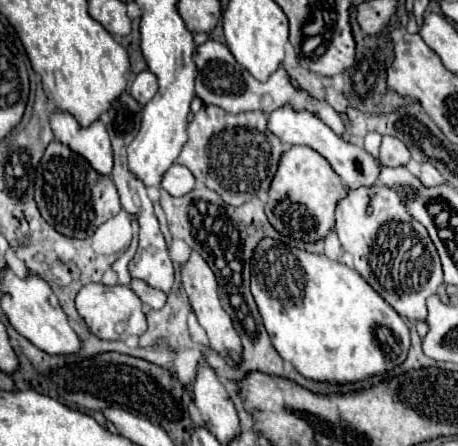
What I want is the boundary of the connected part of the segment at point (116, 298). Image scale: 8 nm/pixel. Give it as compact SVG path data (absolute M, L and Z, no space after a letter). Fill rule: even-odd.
M86 284L76 296L76 310L88 324L90 332L102 340L126 340L128 336L140 336L146 330L146 318L142 314L142 302L128 286L104 286Z

